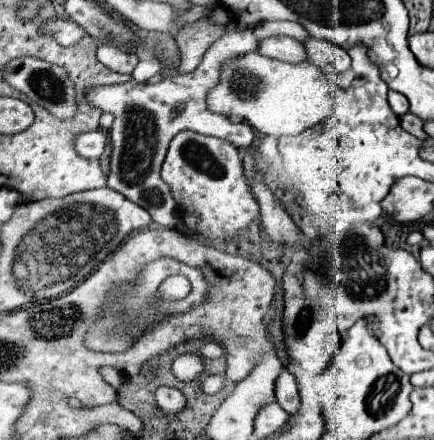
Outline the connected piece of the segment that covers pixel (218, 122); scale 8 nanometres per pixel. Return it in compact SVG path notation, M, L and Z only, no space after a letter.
M230 24L228 32L208 48L200 66L190 74L170 74L164 76L158 84L140 84L136 80L102 86L88 90L88 102L100 108L102 112L114 114L114 124L110 128L112 154L110 154L110 172L108 186L138 206L146 208L152 220L160 226L172 228L178 222L176 202L170 194L170 188L160 178L160 166L166 156L170 140L182 130L194 130L204 136L216 136L232 142L234 146L252 146L254 132L246 122L232 122L228 116L208 110L206 96L220 80L220 70L226 60L234 60L242 54L258 50L258 40L252 32L252 26Z

